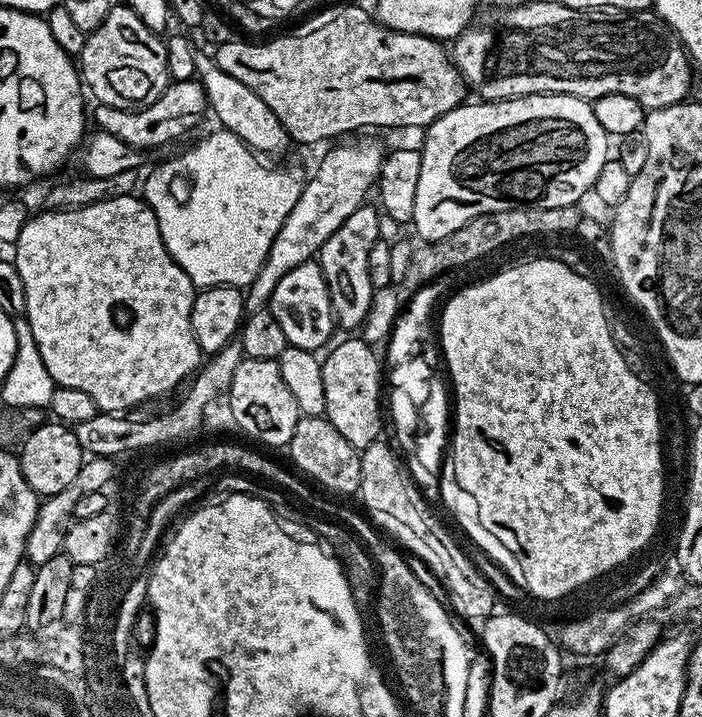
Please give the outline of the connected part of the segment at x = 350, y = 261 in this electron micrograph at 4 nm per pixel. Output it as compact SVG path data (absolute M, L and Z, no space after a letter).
M363 206L355 210L354 214L346 218L346 222L326 239L318 253L318 263L326 278L326 286L330 290L332 313L336 316L336 323L341 329L359 329L370 314L374 289L370 282L370 269L366 258L374 247L374 242L380 239L379 218L381 216L381 213L375 207L373 208Z

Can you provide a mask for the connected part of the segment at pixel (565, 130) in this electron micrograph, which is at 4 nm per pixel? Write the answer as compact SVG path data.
M537 94L519 96L517 100L475 103L459 104L429 124L423 133L422 174L418 174L418 194L414 194L414 214L410 221L421 241L446 238L454 230L462 230L466 222L498 210L579 205L580 199L593 191L598 170L610 158L608 133L598 126L591 103L577 96Z

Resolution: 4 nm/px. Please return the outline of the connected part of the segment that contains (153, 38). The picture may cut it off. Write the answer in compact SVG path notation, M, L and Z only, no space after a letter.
M123 2L113 3L110 14L106 14L102 26L85 35L84 45L78 57L78 71L91 99L93 96L93 101L127 112L150 106L150 102L157 100L170 83L165 41L157 33L152 32L150 26L146 26L146 22L142 22L142 18L138 18L138 14L134 14L134 10L130 10Z

